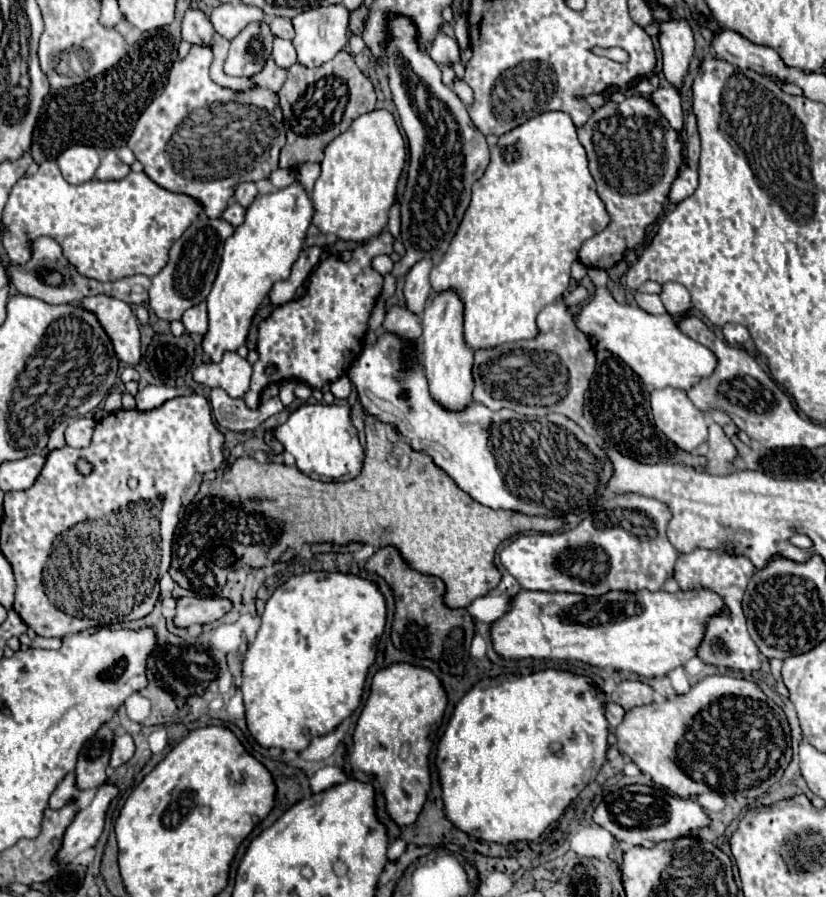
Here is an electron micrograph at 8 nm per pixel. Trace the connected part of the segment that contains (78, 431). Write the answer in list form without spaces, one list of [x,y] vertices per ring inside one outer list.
[[[76,418],[64,432],[66,444],[72,448],[86,448],[90,444],[94,426],[96,426],[94,418]]]

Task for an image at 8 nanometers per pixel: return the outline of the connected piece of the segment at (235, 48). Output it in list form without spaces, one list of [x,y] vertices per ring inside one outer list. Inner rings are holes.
[[[248,24],[232,42],[224,72],[228,76],[254,76],[272,54],[272,32],[266,24]]]

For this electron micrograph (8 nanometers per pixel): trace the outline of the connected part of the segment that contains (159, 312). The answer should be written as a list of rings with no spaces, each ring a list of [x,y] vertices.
[[[200,214],[188,226],[188,230],[172,244],[168,264],[152,278],[152,286],[150,286],[150,308],[156,312],[156,316],[160,320],[164,320],[164,322],[180,320],[182,314],[190,306],[196,306],[206,300],[206,296],[214,284],[218,266],[220,266],[222,246],[226,242],[226,238],[230,238],[230,234],[234,234],[234,228],[226,220],[222,220],[222,218],[212,220],[204,214]]]

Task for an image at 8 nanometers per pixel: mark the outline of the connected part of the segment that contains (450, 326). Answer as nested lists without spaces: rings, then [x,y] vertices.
[[[456,292],[434,294],[430,304],[422,312],[422,338],[420,338],[420,358],[426,370],[426,380],[430,384],[432,398],[442,404],[446,410],[460,412],[472,404],[472,364],[474,354],[464,344],[462,336],[462,314],[464,306]]]

